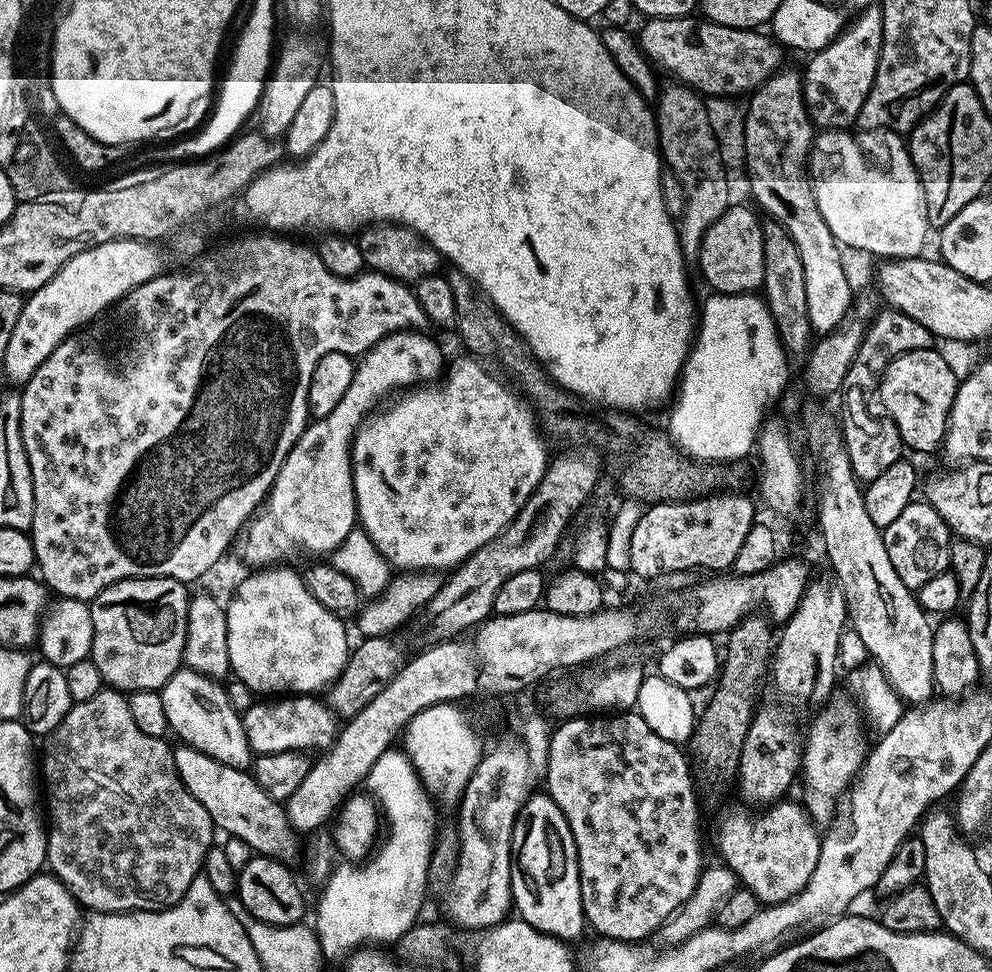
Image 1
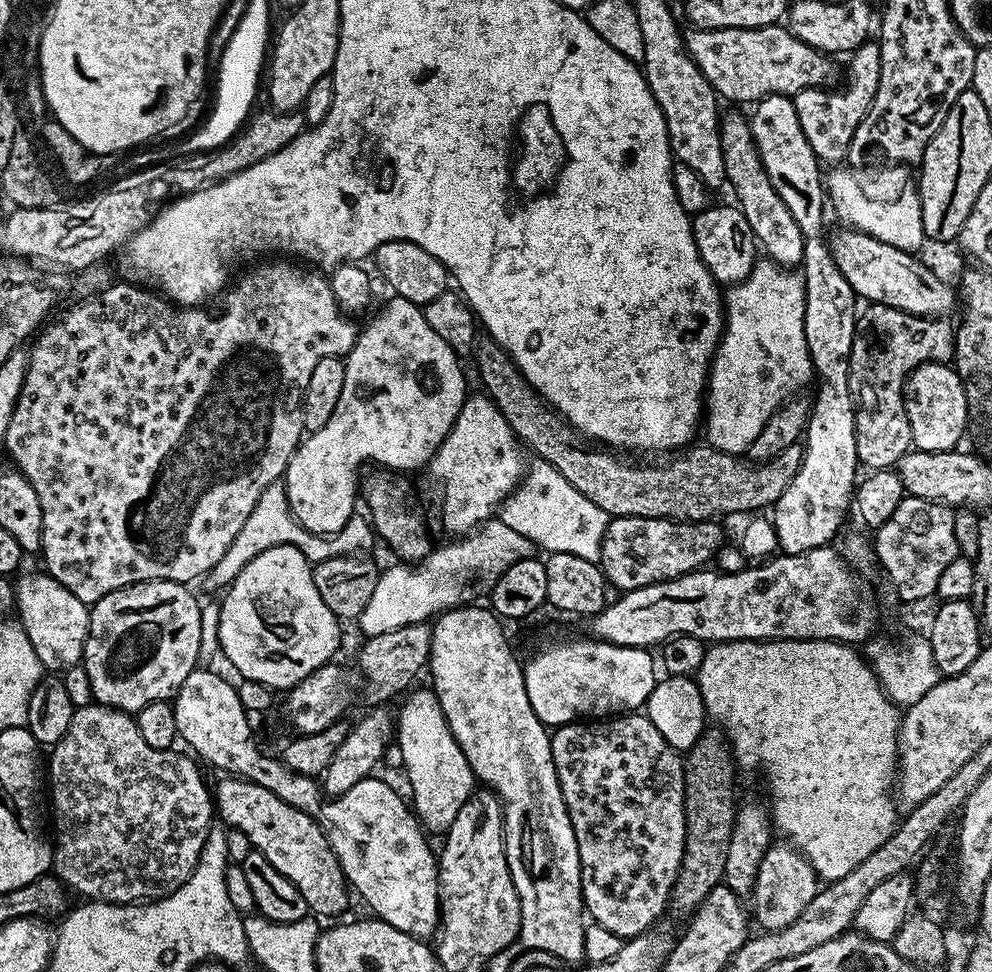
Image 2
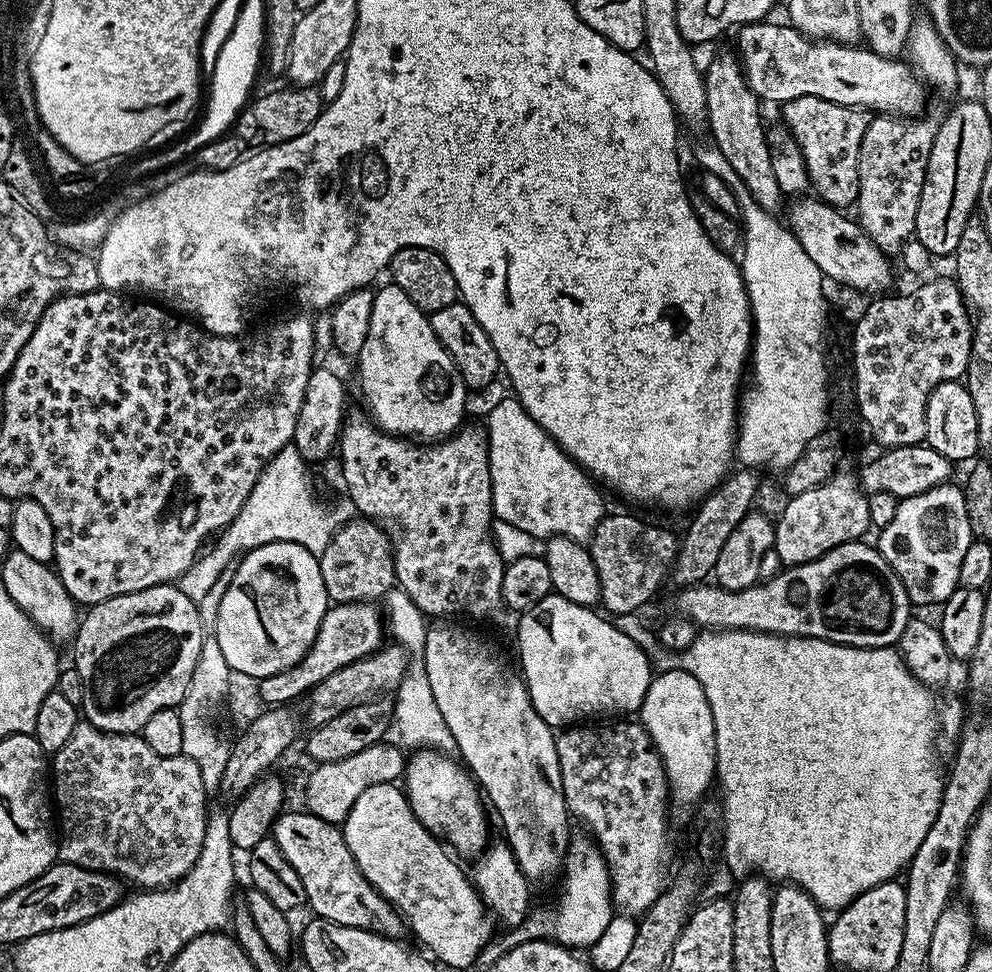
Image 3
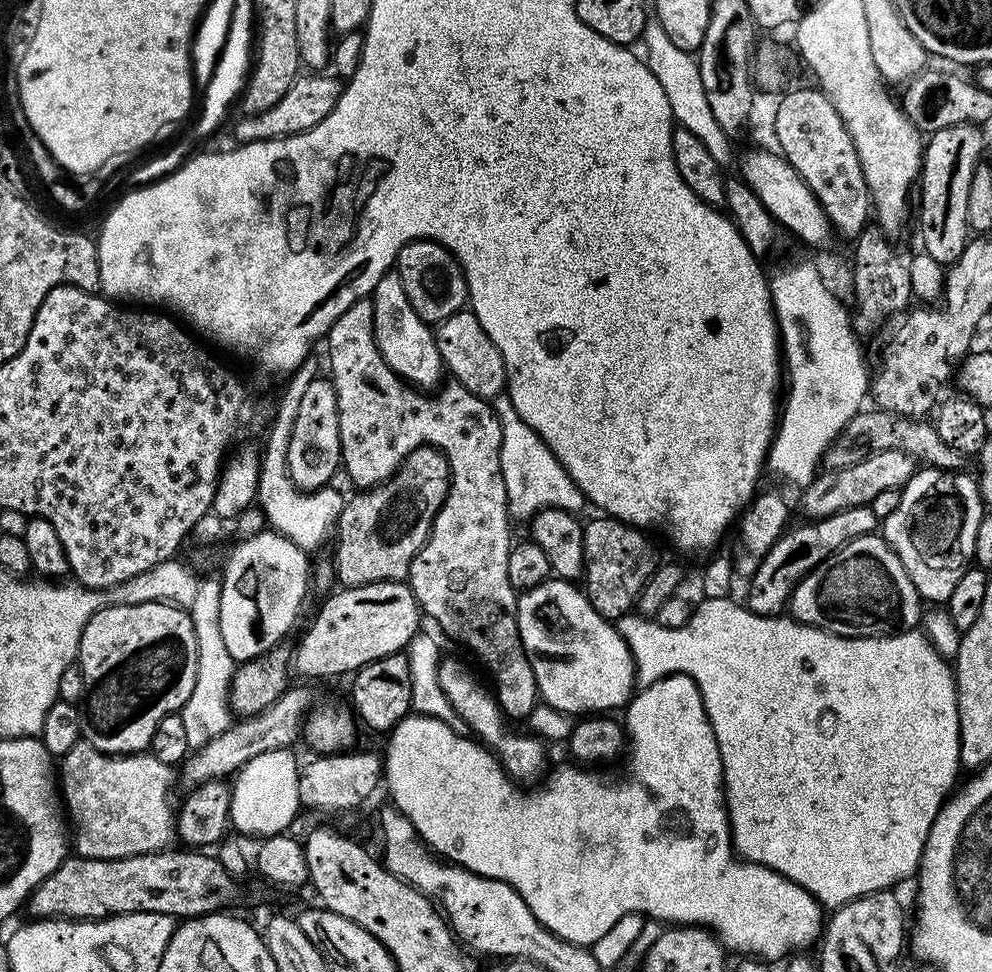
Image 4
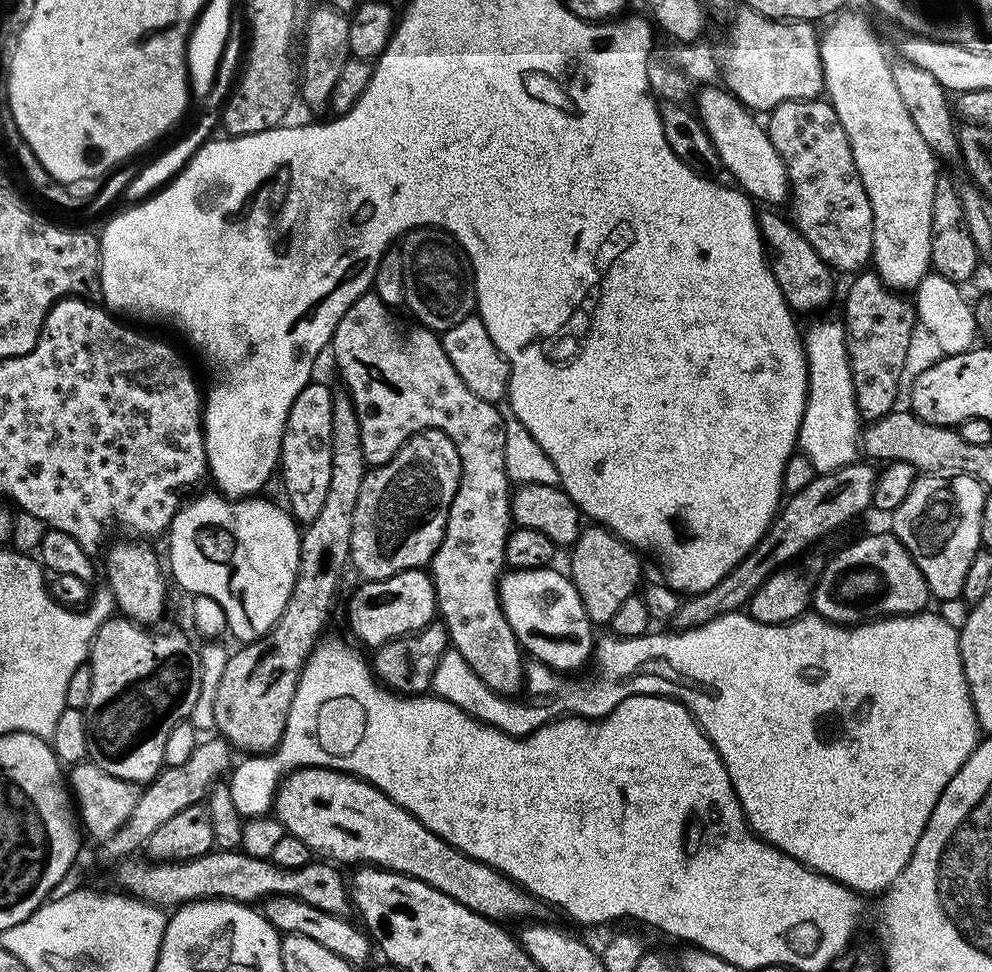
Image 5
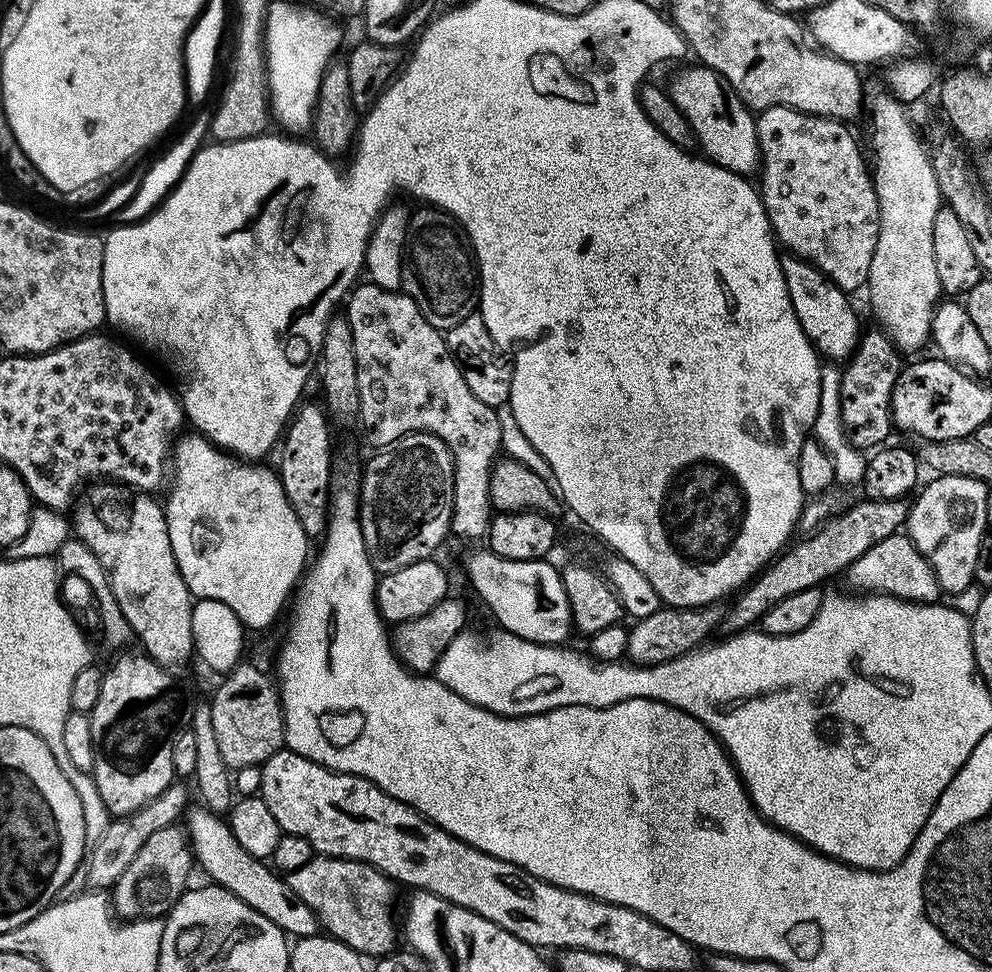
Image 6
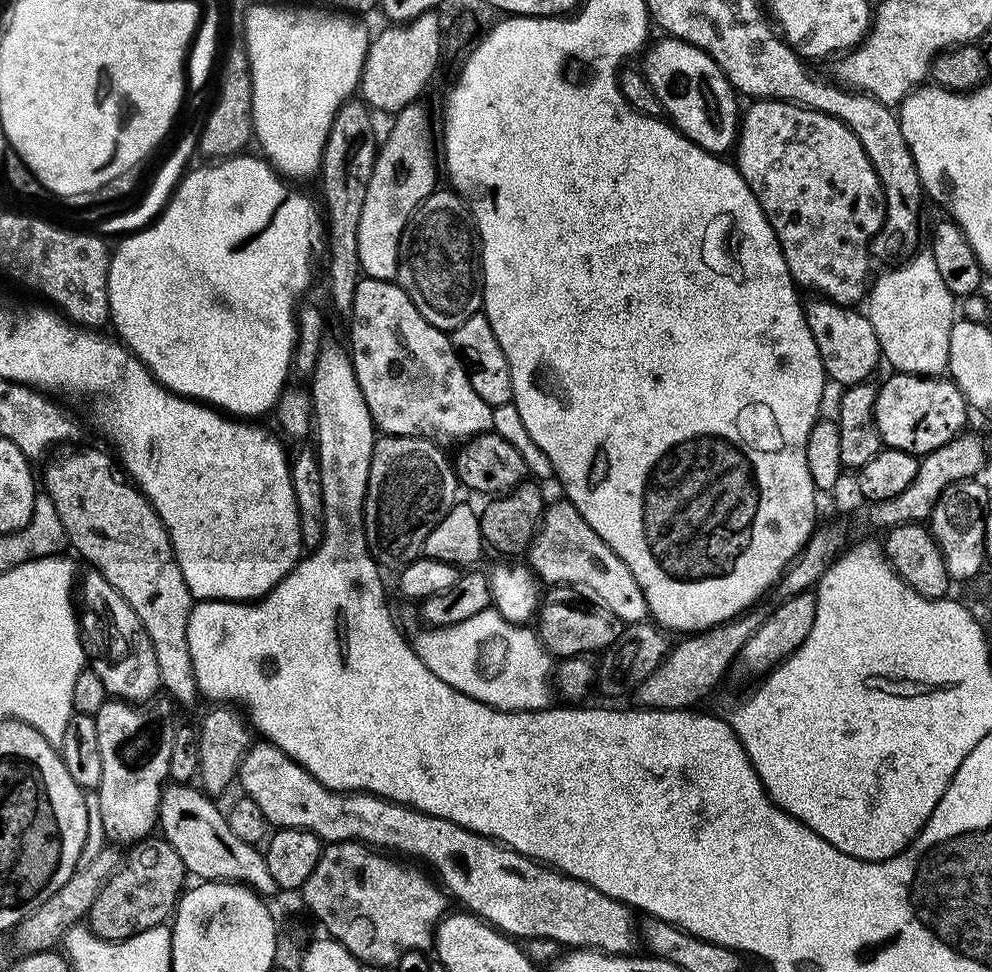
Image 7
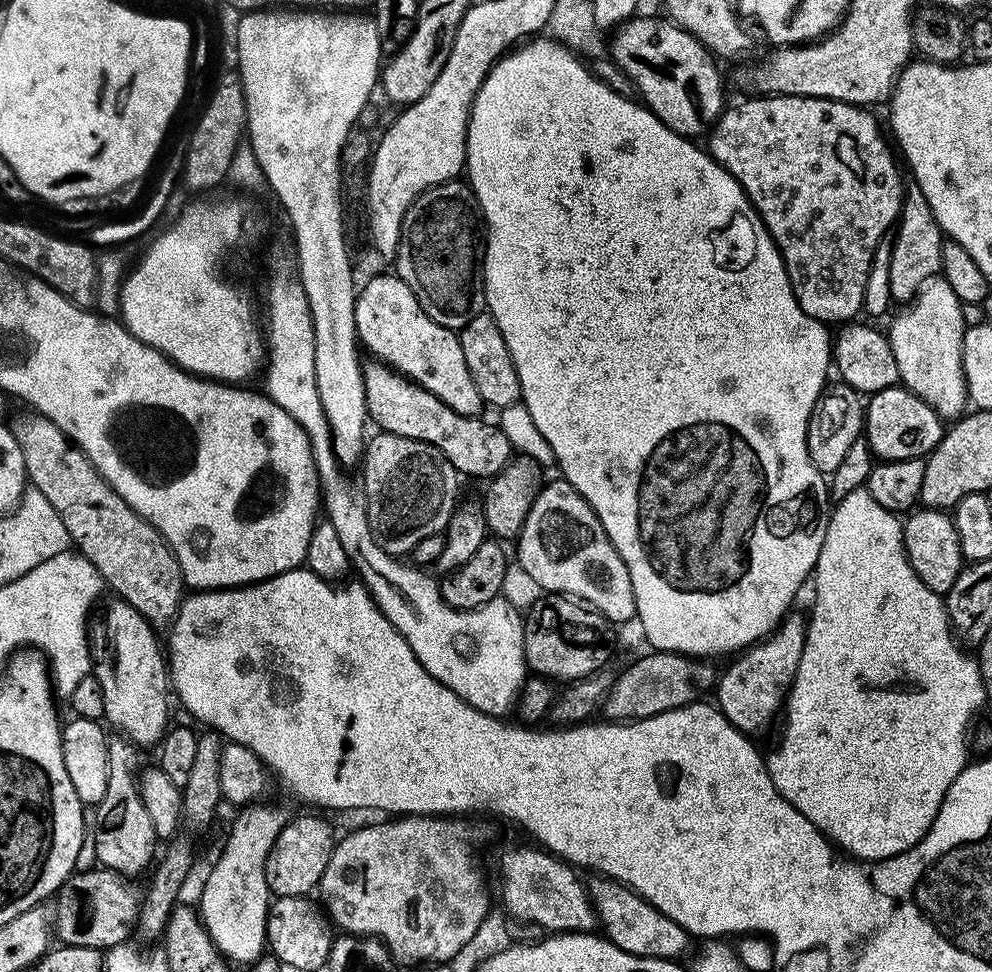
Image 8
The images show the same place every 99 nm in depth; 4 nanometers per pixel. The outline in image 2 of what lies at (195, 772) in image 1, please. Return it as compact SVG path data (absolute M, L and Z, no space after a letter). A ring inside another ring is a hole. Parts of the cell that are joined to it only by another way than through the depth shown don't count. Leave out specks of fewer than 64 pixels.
M220 778L214 784L214 808L219 819L229 829L246 834L249 845L260 852L306 898L309 909L317 917L336 916L348 908L349 885L345 881L342 866L336 857L327 834L308 812L287 805L270 790L241 778Z

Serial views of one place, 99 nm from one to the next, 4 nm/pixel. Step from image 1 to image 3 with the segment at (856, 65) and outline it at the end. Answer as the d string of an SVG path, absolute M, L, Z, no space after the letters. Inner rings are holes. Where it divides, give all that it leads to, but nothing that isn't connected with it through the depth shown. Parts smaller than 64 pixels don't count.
M803 96L783 105L783 127L789 128L804 155L811 187L821 201L848 210L859 198L859 146L869 117L859 108L843 108L822 98Z

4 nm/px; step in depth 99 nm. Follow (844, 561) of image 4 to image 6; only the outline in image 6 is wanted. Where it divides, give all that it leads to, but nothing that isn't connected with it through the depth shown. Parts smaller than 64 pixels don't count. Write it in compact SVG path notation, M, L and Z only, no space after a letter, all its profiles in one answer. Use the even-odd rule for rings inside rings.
M907 534L882 538L862 558L858 558L846 569L849 589L860 594L897 596L900 600L913 600L915 604L934 604L941 599L942 589L930 562L916 549Z

